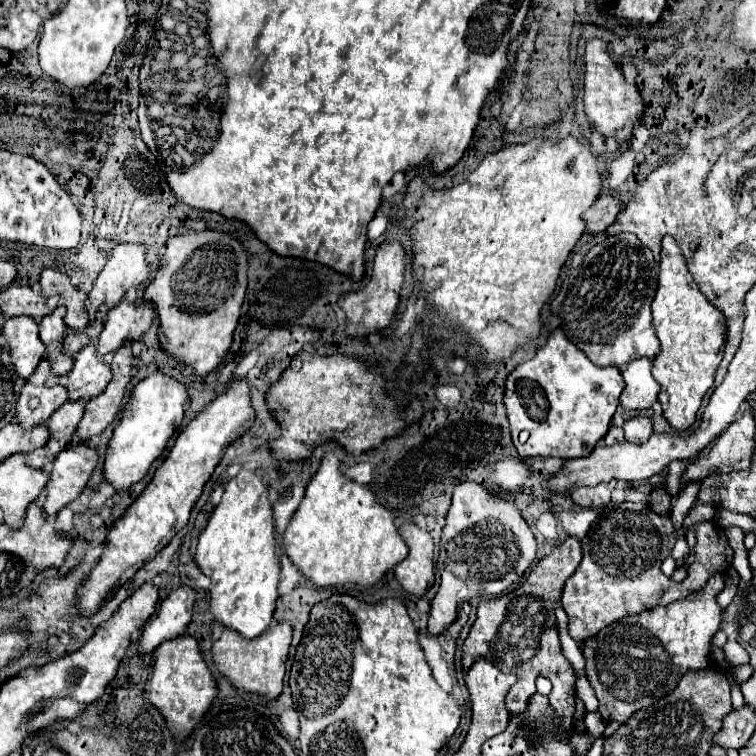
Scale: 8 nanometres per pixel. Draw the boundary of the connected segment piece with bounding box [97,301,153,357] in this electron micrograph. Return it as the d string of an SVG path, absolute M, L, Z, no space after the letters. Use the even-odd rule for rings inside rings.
M119 303L109 311L109 319L99 335L97 353L103 357L123 345L123 341L137 341L151 327L153 307L149 303Z

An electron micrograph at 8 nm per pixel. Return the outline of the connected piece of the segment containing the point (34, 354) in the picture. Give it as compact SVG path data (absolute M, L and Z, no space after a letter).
M9 317L1 333L7 337L13 369L21 379L29 379L37 363L45 355L45 345L39 339L39 325L33 317Z

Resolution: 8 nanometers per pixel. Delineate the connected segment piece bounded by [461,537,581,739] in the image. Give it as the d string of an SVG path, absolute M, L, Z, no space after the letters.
M569 537L559 543L551 555L543 557L523 585L513 591L497 597L483 599L477 607L477 619L469 631L469 637L463 645L463 673L471 669L477 659L489 659L503 673L515 673L517 683L511 687L511 693L505 697L505 705L509 709L509 717L517 717L527 709L527 701L535 693L535 679L539 675L547 677L553 683L549 693L549 705L553 713L561 719L561 727L555 739L561 739L563 733L573 729L573 713L575 713L575 673L571 663L563 657L559 631L555 625L553 609L561 597L565 581L579 567L581 561L581 545L579 539Z

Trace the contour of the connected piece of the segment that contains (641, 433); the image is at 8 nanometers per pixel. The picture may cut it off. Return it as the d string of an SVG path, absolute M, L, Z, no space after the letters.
M633 417L623 425L625 439L631 443L643 443L653 435L653 423L649 417Z

